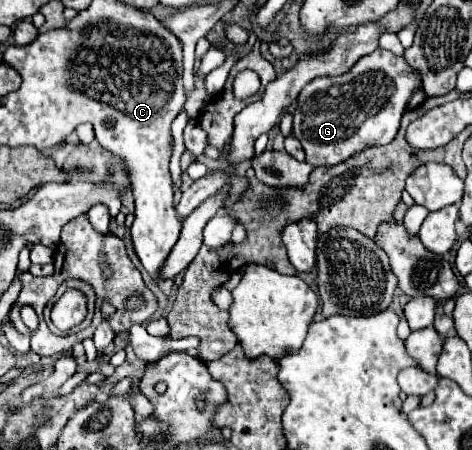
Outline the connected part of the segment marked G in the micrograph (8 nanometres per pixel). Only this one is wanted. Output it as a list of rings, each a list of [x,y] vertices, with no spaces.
[[[376,49],[362,57],[348,73],[340,77],[318,77],[300,91],[292,135],[302,143],[306,161],[312,167],[338,165],[364,147],[390,143],[398,133],[402,113],[420,87],[420,73],[404,57]]]

